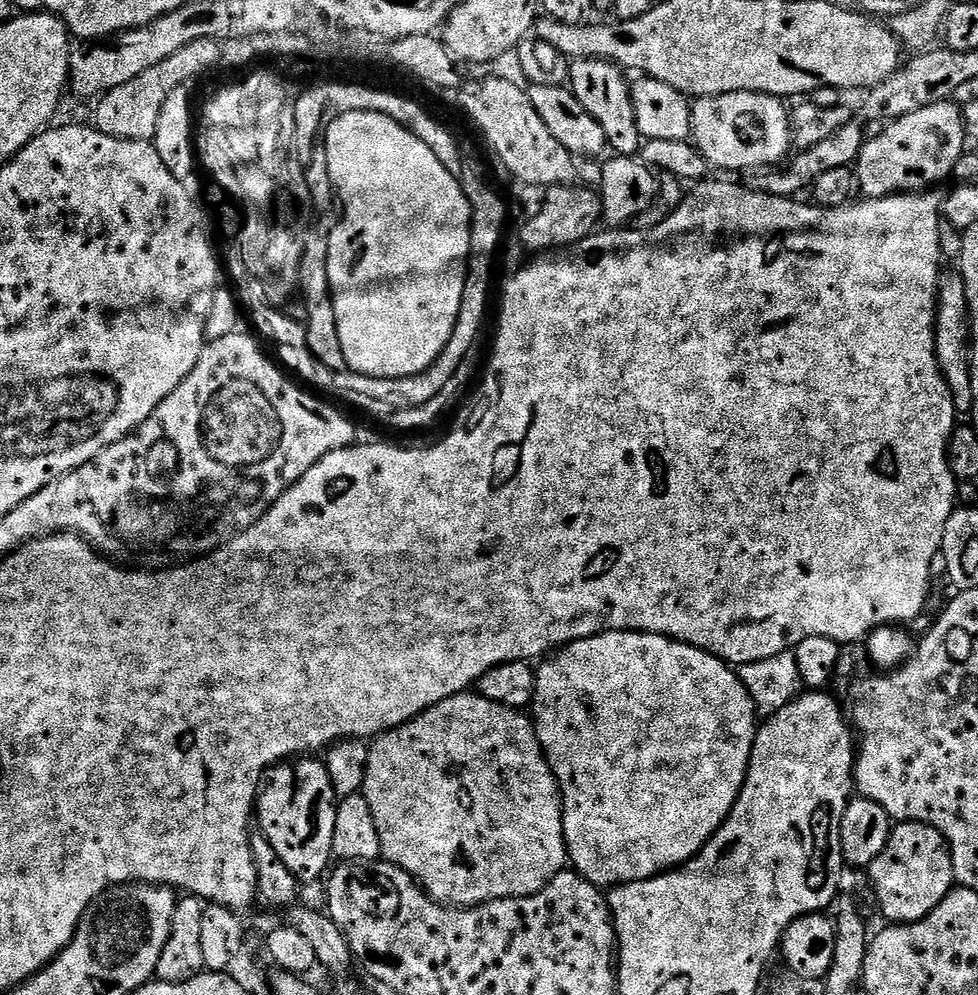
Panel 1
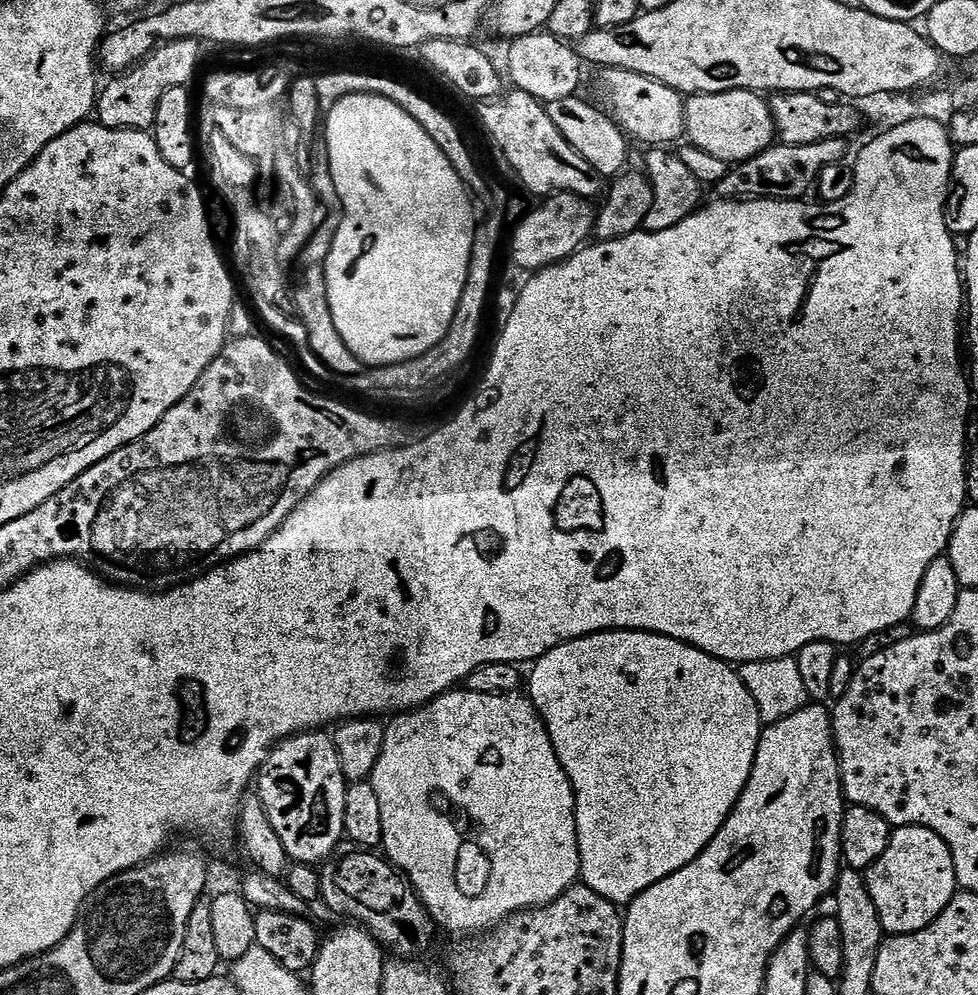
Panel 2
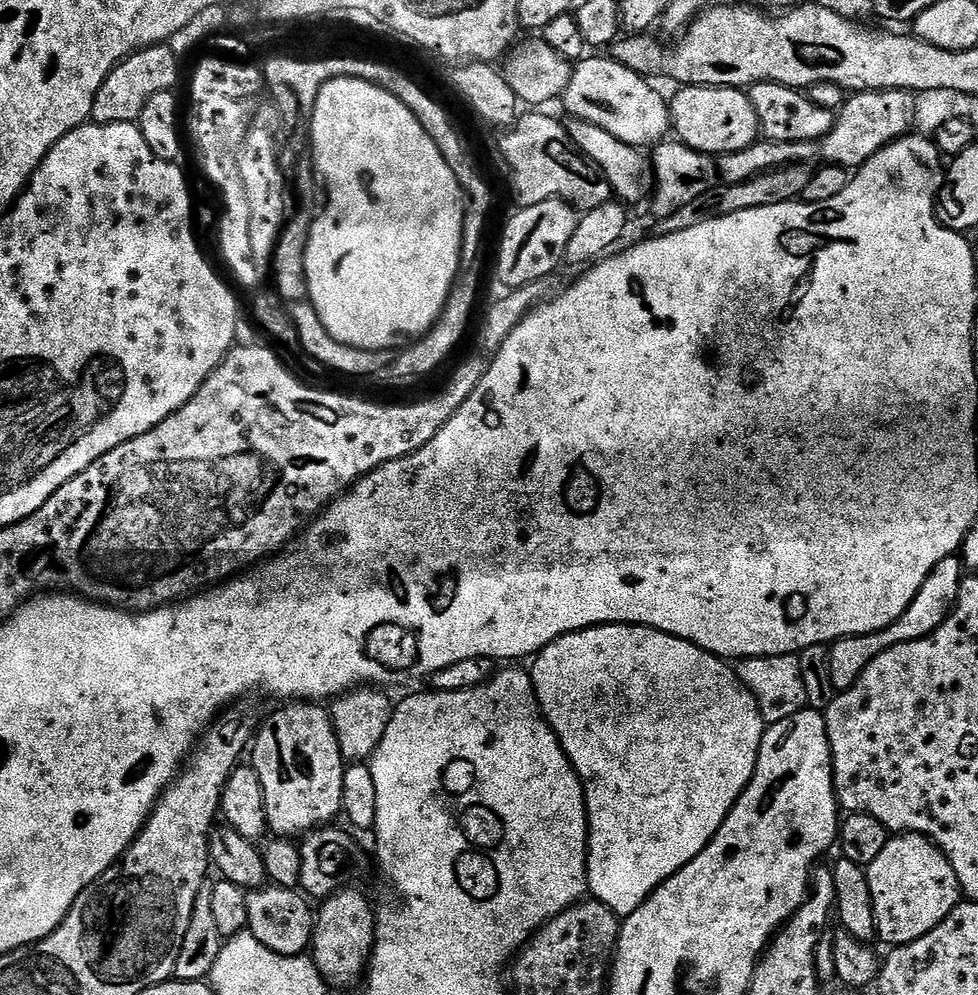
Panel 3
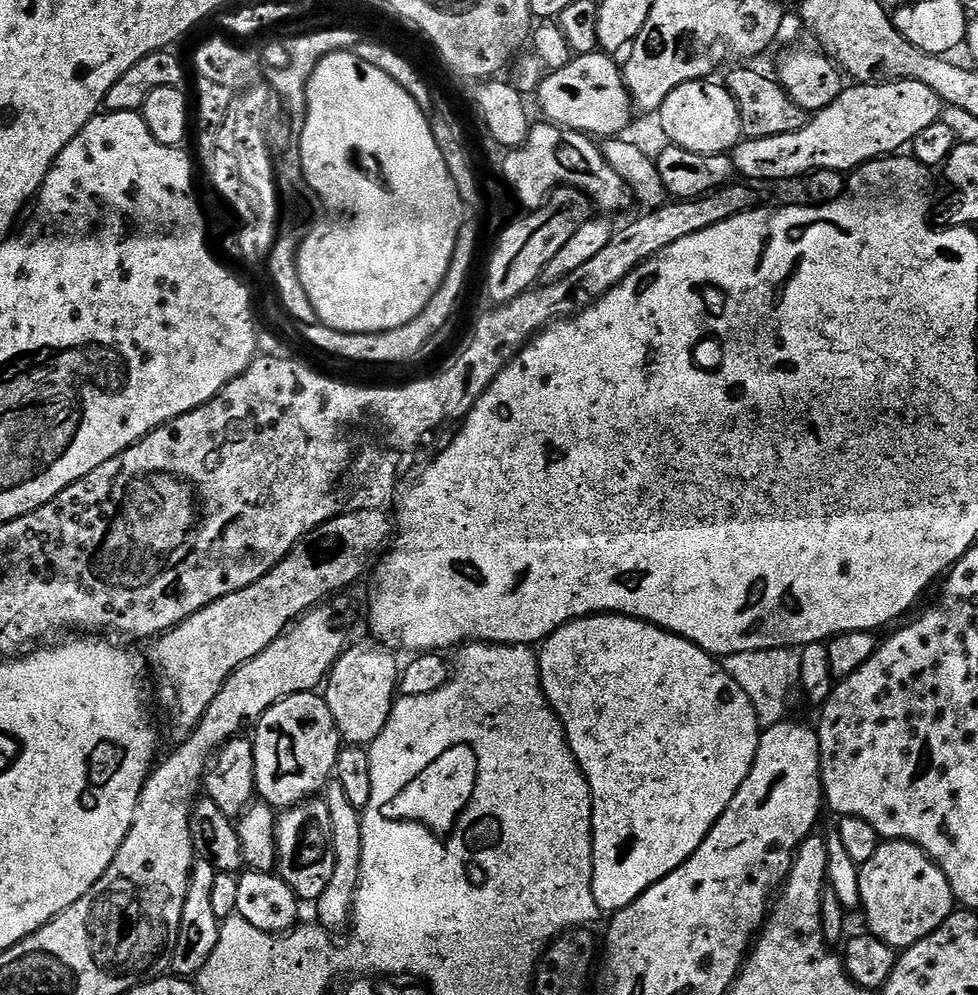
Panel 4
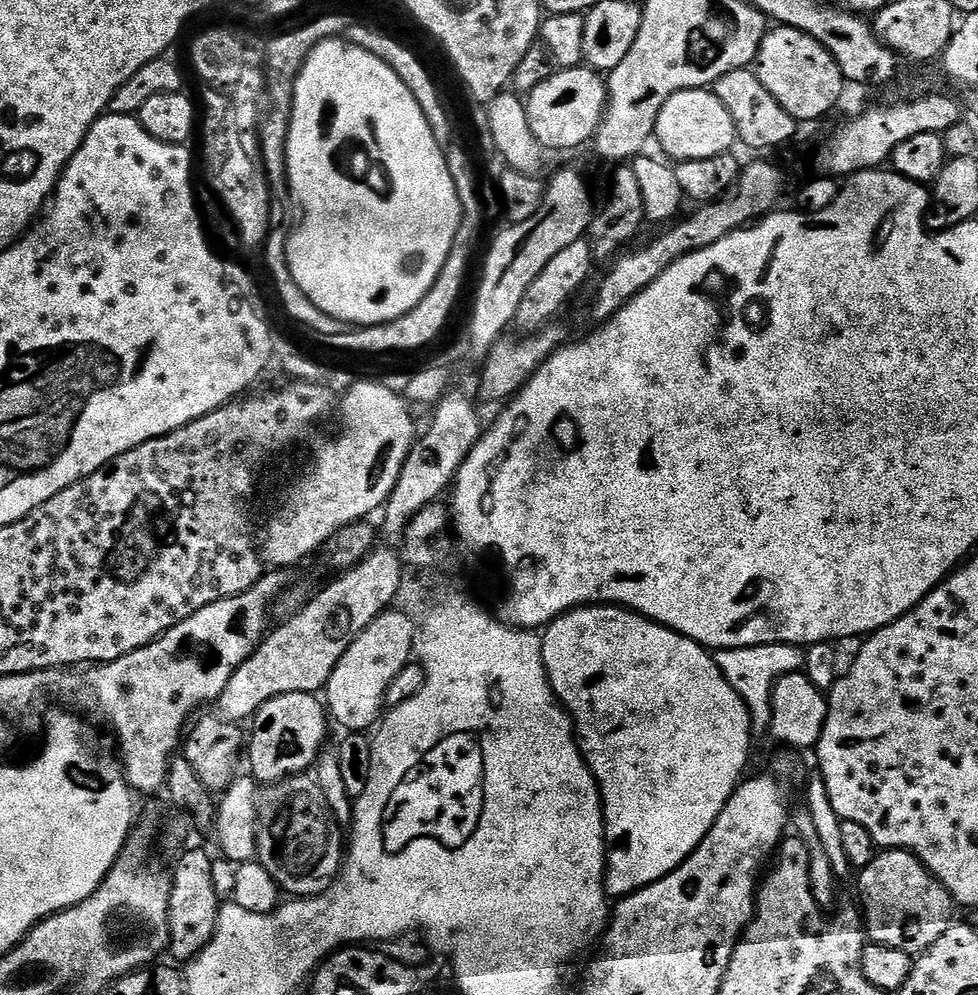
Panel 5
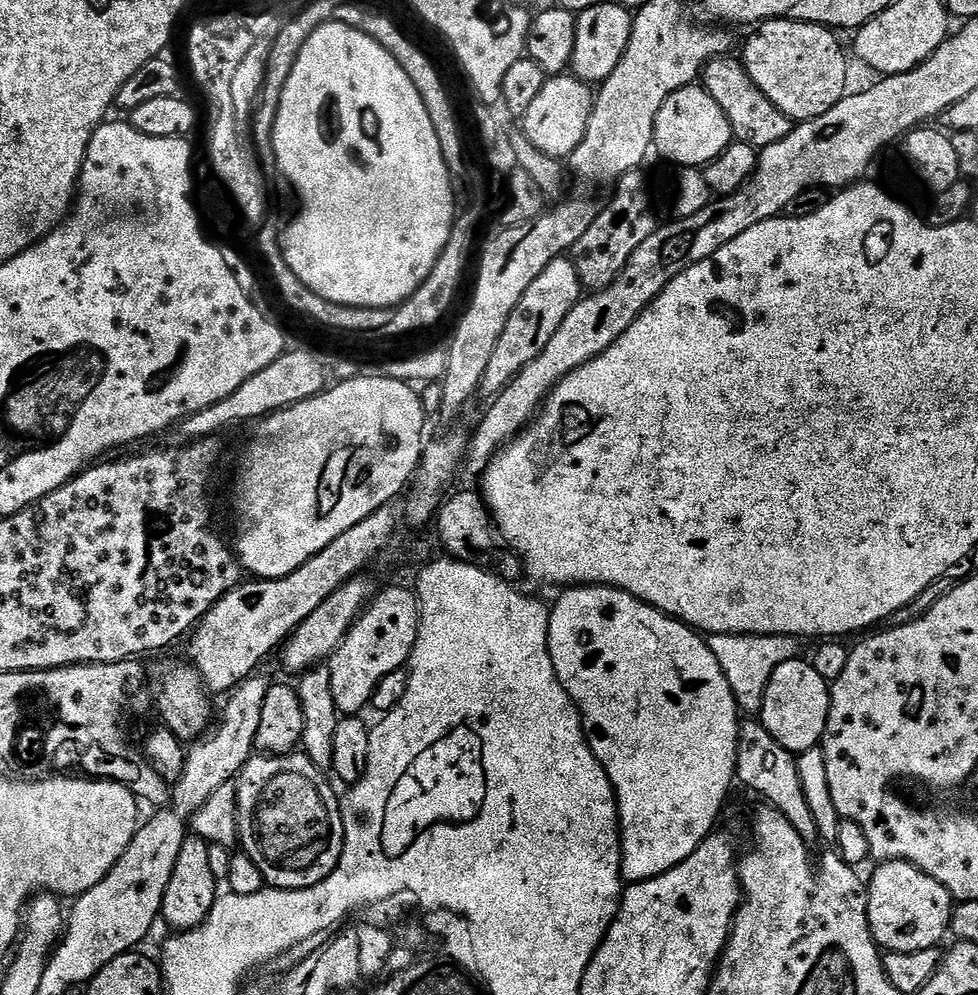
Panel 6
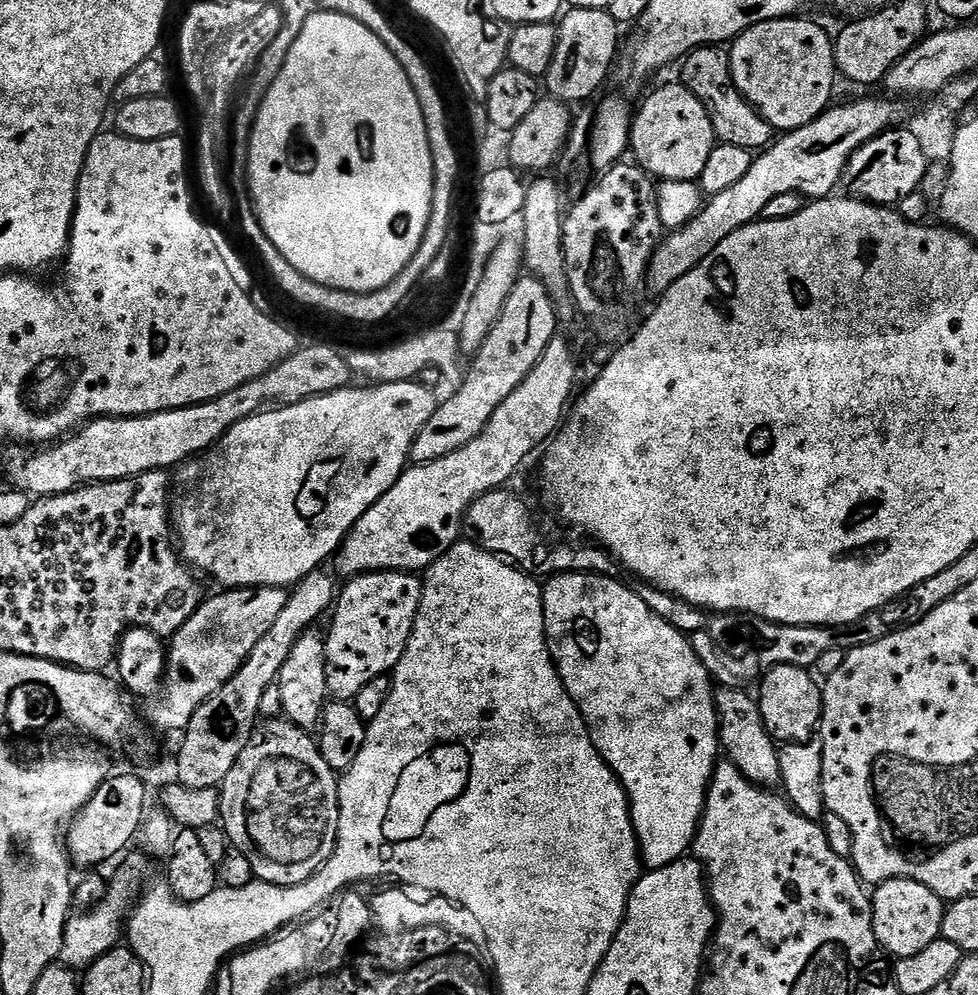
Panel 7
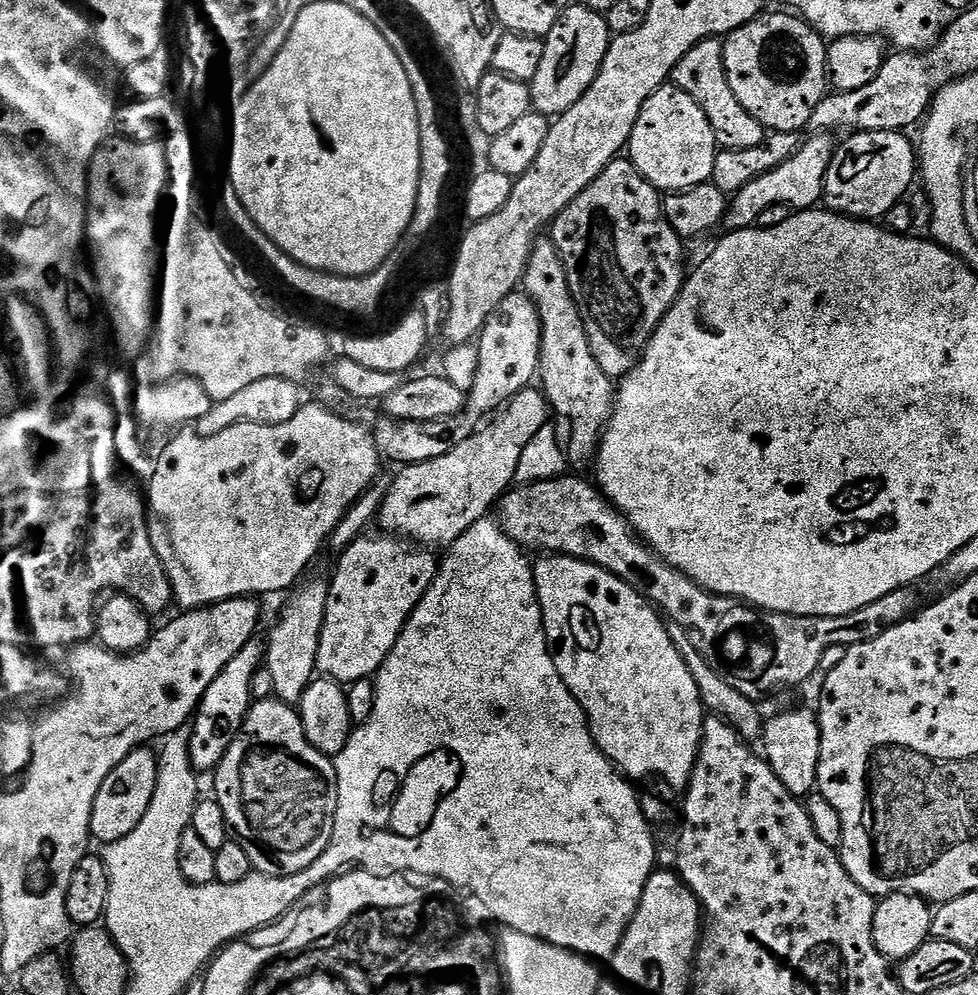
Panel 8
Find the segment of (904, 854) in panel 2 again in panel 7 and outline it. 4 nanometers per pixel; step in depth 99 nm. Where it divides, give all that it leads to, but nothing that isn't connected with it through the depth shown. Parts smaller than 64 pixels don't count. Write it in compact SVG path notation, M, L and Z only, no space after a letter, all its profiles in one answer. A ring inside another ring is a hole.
M887 880L885 884L875 885L871 898L874 934L889 957L918 954L918 950L926 950L930 942L941 939L946 904L934 890L922 886L922 882Z

